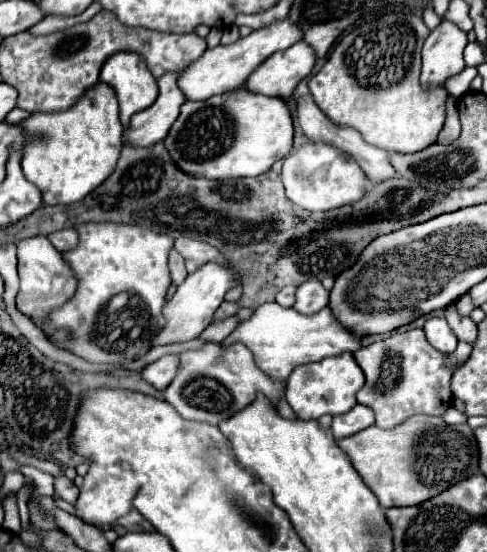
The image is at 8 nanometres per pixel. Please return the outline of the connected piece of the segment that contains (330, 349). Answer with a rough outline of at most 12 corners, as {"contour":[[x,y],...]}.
{"contour":[[260,305],[224,341],[286,381],[294,367],[356,353],[330,307]]}

